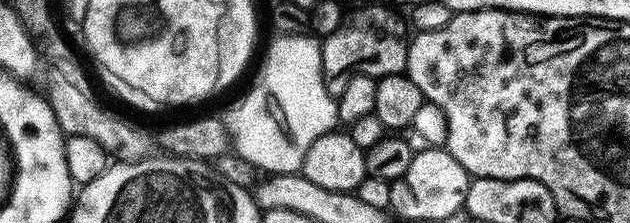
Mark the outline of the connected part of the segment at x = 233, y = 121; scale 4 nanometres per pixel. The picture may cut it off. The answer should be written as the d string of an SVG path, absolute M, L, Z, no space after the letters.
M281 34L273 39L264 54L264 63L256 74L256 83L249 88L248 95L229 112L226 125L235 153L245 158L257 171L295 174L303 167L306 152L310 152L310 144L314 144L318 136L333 133L337 129L336 98L328 91L324 66L320 62L321 43L315 37Z

